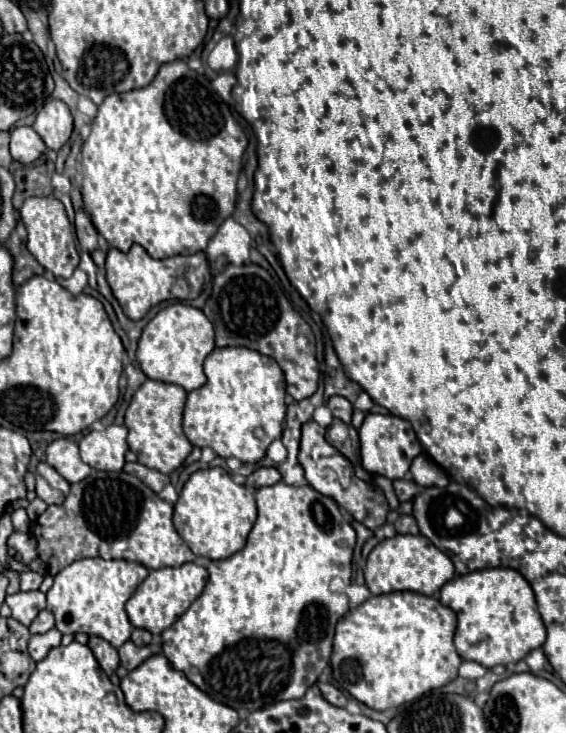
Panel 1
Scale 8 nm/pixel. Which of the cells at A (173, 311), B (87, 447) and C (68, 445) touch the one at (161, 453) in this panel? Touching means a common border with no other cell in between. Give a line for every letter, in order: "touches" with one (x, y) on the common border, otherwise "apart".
A: touches (168, 382)
B: touches (126, 436)
C: apart

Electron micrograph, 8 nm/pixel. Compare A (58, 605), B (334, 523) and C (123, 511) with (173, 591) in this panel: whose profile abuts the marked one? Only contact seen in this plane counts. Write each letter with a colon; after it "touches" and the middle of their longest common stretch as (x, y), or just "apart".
A: touches (129, 598)
B: touches (192, 602)
C: touches (173, 566)

